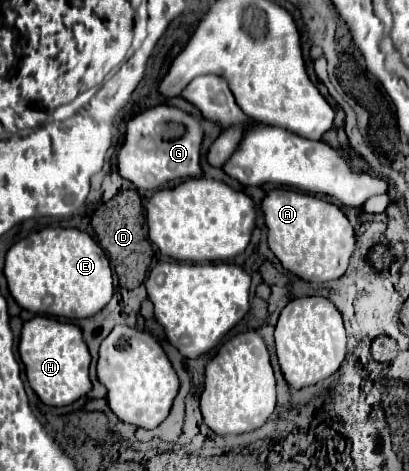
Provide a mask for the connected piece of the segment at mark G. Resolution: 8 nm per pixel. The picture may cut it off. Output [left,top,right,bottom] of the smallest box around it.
[118,104,202,190]

